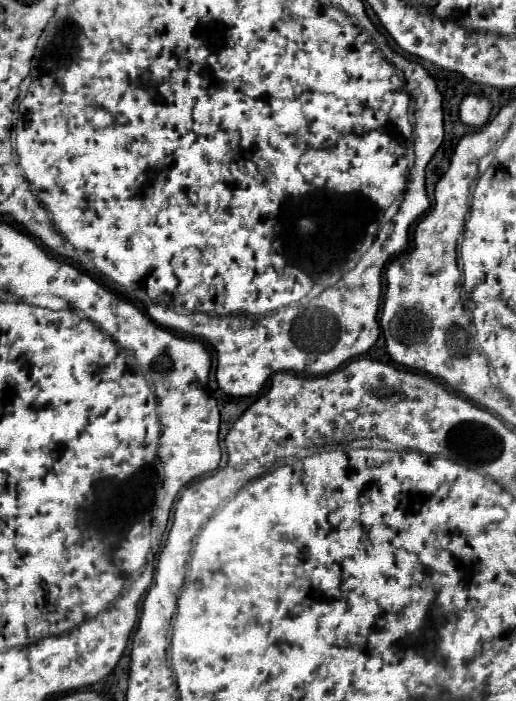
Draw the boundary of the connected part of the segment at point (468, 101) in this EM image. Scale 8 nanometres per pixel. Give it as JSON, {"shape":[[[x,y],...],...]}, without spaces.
{"shape":[[[466,95],[460,103],[460,121],[468,127],[480,129],[488,123],[490,111],[492,111],[492,103],[486,97]]]}

